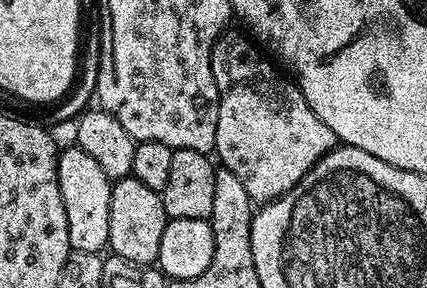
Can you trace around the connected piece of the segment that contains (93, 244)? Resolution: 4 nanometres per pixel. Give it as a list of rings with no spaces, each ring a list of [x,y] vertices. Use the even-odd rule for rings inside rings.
[[[77,146],[70,147],[64,147],[59,153],[59,189],[69,222],[69,242],[74,251],[102,253],[108,247],[109,202],[113,182],[90,154],[85,154],[85,150]]]

